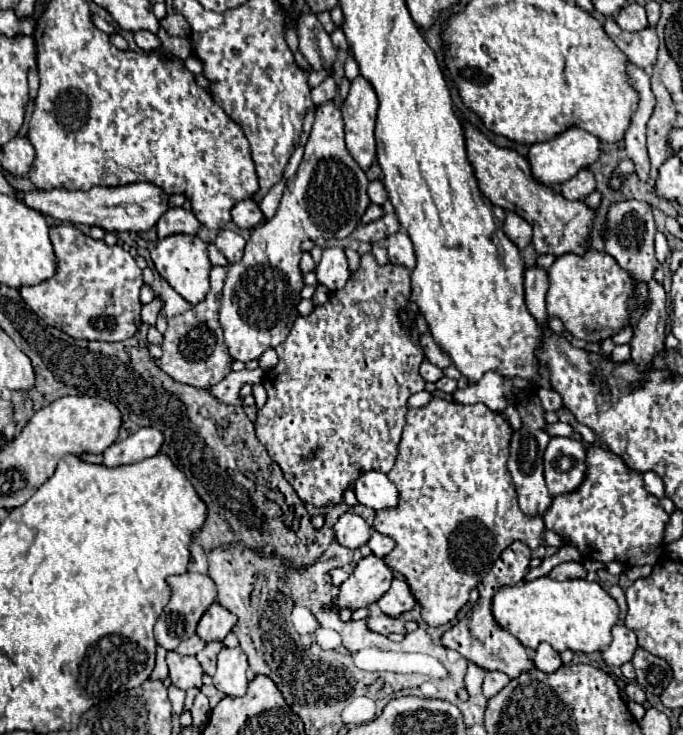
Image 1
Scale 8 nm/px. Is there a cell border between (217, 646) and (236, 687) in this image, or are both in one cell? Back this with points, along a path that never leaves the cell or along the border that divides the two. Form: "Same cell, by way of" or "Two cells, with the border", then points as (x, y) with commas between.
Two cells, with the border (212, 676), (215, 675), (217, 669), (218, 653), (220, 653), (220, 651), (222, 651), (222, 649), (224, 649), (225, 647)

